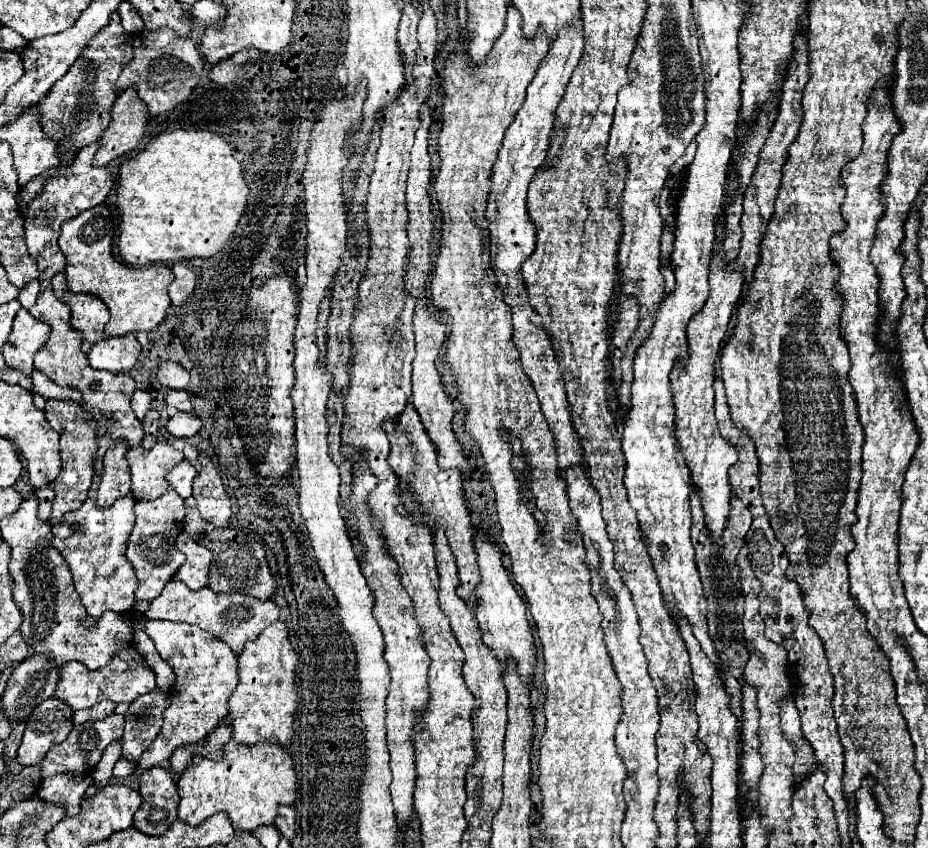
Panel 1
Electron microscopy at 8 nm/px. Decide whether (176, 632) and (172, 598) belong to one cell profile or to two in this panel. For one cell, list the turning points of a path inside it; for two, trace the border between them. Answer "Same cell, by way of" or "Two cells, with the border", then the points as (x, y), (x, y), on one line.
Two cells, with the border (148, 620), (167, 620), (196, 625), (203, 629), (203, 631), (211, 633), (219, 641), (226, 643), (237, 656)

